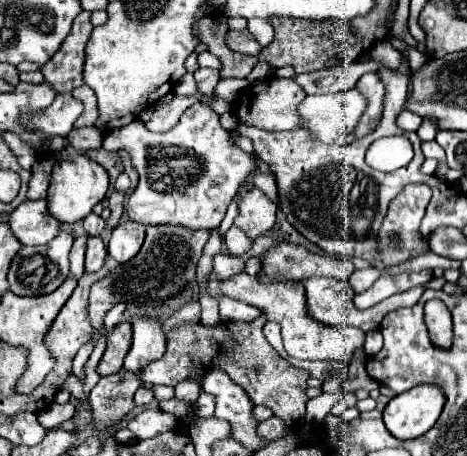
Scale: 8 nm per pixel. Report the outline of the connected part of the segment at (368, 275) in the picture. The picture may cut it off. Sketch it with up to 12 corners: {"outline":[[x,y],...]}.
{"outline":[[373,267],[355,269],[349,277],[355,293],[369,289],[377,273]]}

